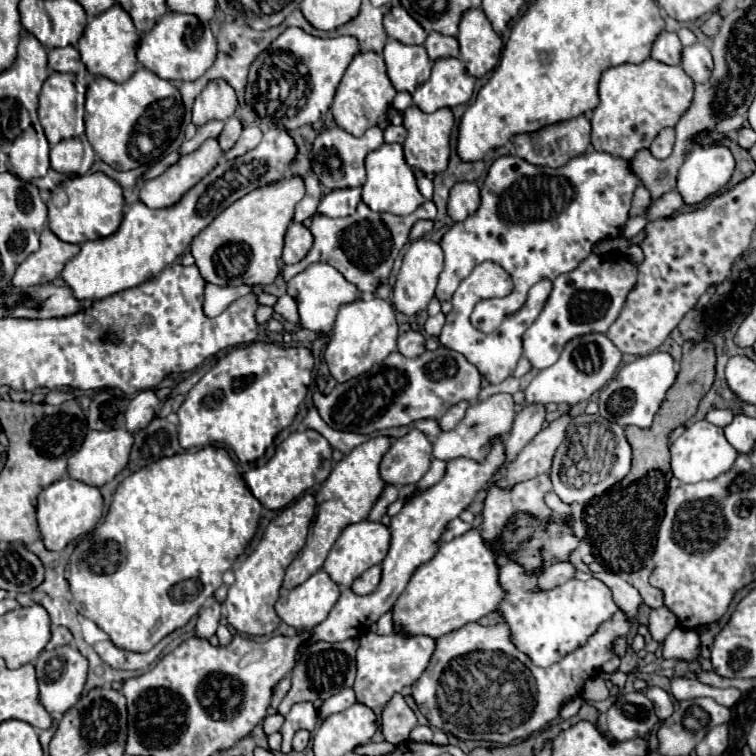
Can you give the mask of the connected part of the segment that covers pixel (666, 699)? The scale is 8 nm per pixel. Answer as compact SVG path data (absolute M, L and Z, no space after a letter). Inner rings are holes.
M647 687L645 695L653 701L659 719L667 719L667 717L673 713L673 701L671 701L671 695L669 695L667 691L663 691L661 687Z

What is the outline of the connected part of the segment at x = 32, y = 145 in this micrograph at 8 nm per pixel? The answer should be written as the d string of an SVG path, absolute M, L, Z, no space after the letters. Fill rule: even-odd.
M27 129L19 135L9 151L9 161L13 173L23 181L33 181L39 177L37 173L37 135L35 129Z

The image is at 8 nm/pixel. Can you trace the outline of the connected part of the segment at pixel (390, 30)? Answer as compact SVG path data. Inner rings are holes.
M393 7L383 17L383 25L385 25L389 37L393 37L405 45L423 45L423 41L427 39L425 29L403 7Z

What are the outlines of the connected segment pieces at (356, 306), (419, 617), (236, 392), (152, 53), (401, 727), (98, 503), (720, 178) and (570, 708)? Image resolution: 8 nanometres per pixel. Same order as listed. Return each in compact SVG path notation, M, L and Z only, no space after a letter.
M371 297L341 305L331 331L331 339L325 349L325 361L329 365L333 379L337 383L349 381L357 375L363 375L373 365L381 363L389 353L397 349L397 333L399 327L395 321L395 309L391 301Z
M471 529L465 535L443 543L437 555L413 573L405 591L391 609L393 627L401 627L407 637L427 635L431 639L439 639L495 611L501 599L503 591L497 583L493 551L483 543L479 531Z
M249 343L233 349L217 361L217 365L187 393L185 403L179 407L179 443L183 449L201 449L209 443L219 443L233 451L239 461L257 461L273 445L277 433L289 427L299 411L301 401L309 393L313 381L313 353L307 347L277 347L273 343Z
M167 11L159 23L143 35L141 45L137 49L137 59L143 67L159 75L161 79L181 79L181 81L195 81L199 79L215 61L217 43L207 25L203 25L195 15L183 15Z
M397 693L391 697L391 701L383 709L383 721L381 731L385 741L399 745L409 739L411 729L417 725L417 717L411 711L411 707L405 703L405 699Z
M61 479L49 485L47 489L41 491L39 503L37 503L37 523L39 523L39 531L43 537L45 549L61 551L73 539L95 529L101 515L103 515L103 497L97 487L89 487L73 479Z
M695 145L681 167L681 177L677 175L677 191L687 205L699 205L729 183L733 169L735 159L727 147Z
M578 696L567 701L561 708L561 719L569 719L576 715L583 703L582 697Z

